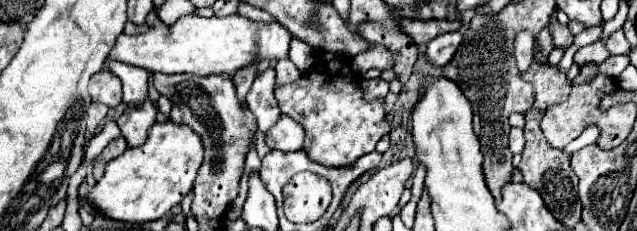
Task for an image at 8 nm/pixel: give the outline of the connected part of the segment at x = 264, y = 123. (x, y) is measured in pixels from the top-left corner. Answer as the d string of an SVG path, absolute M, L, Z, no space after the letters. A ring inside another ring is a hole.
M268 68L256 76L250 94L246 94L246 104L256 116L260 132L270 130L280 116L280 108L274 98L274 82L276 82L276 72L274 68Z

